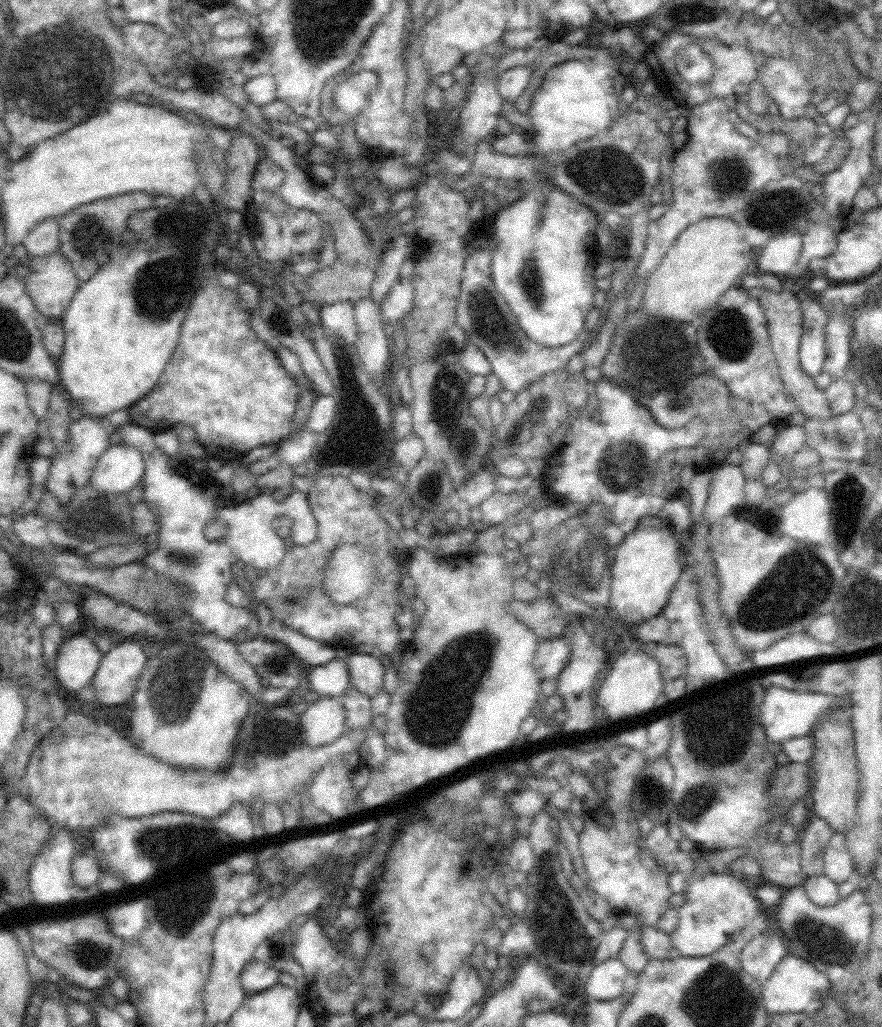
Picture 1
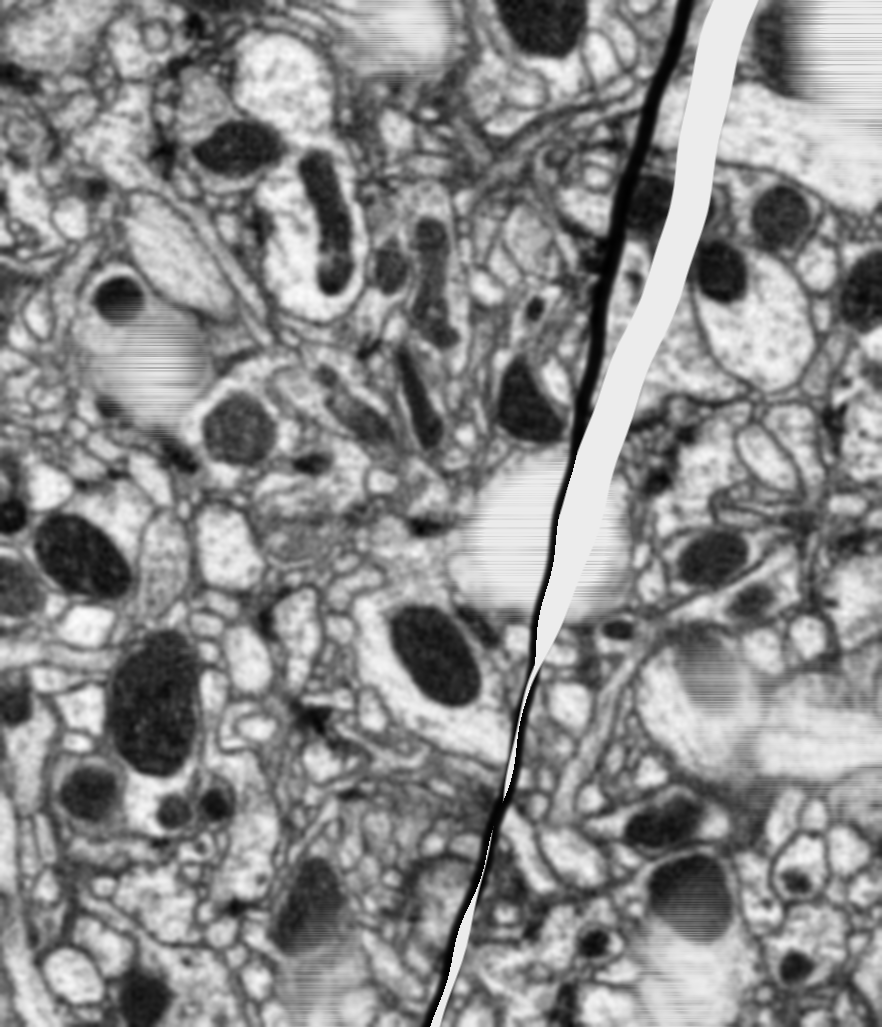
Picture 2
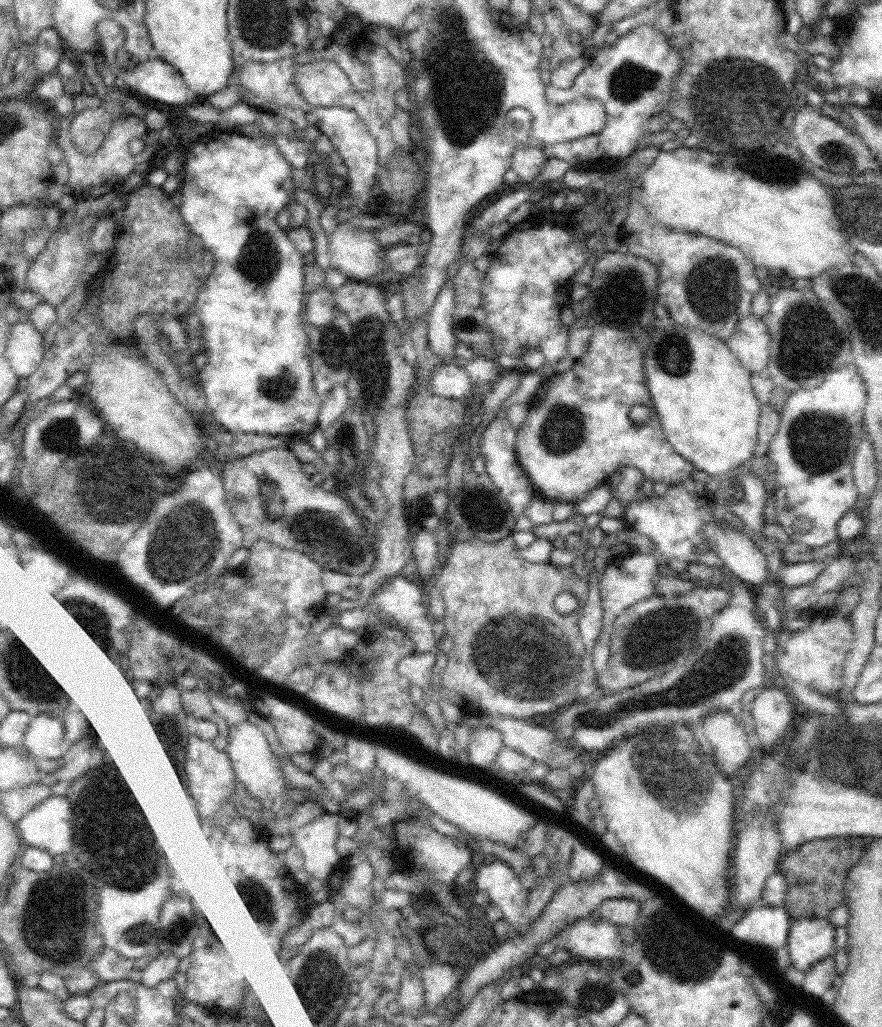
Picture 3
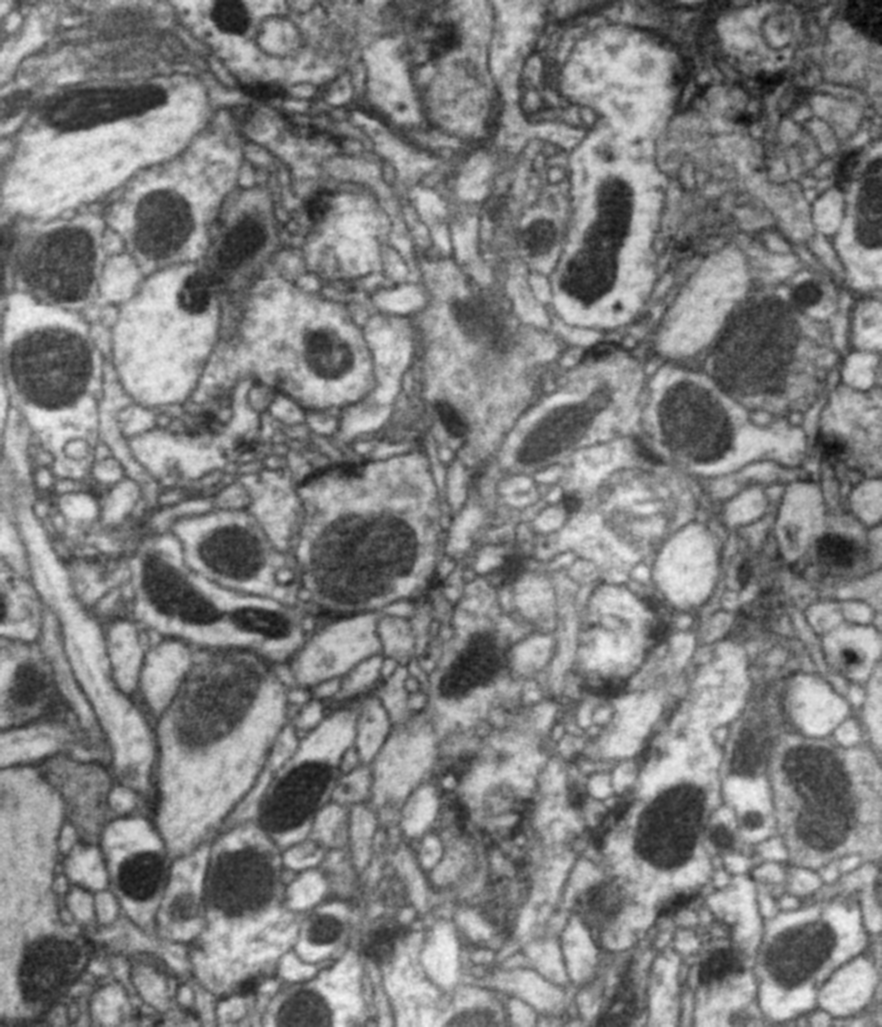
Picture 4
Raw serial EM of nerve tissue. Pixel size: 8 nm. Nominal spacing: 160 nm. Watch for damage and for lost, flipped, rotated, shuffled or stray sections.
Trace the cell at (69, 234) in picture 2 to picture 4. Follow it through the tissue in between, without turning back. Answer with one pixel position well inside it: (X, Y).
(828, 211)

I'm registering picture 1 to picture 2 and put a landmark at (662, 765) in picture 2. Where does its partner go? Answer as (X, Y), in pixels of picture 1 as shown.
(222, 805)

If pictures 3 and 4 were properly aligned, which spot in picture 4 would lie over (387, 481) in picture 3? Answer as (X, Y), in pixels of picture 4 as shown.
(492, 385)

